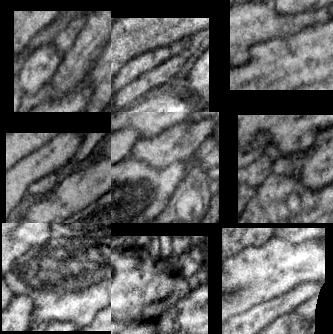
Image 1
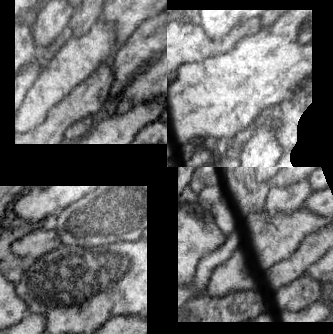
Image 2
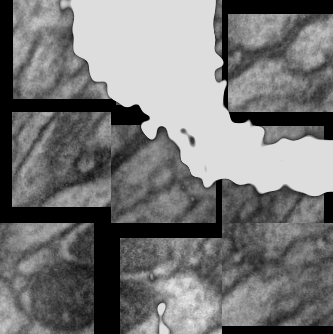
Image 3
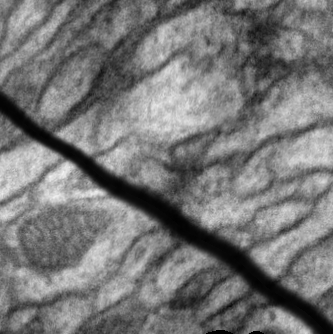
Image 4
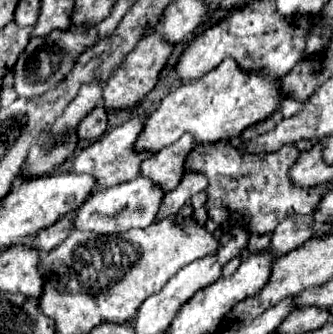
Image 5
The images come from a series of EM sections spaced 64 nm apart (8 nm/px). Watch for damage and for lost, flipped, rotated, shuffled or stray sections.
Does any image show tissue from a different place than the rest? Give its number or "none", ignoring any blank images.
none

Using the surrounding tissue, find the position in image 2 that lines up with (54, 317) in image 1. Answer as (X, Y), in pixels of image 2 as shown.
(72, 327)

